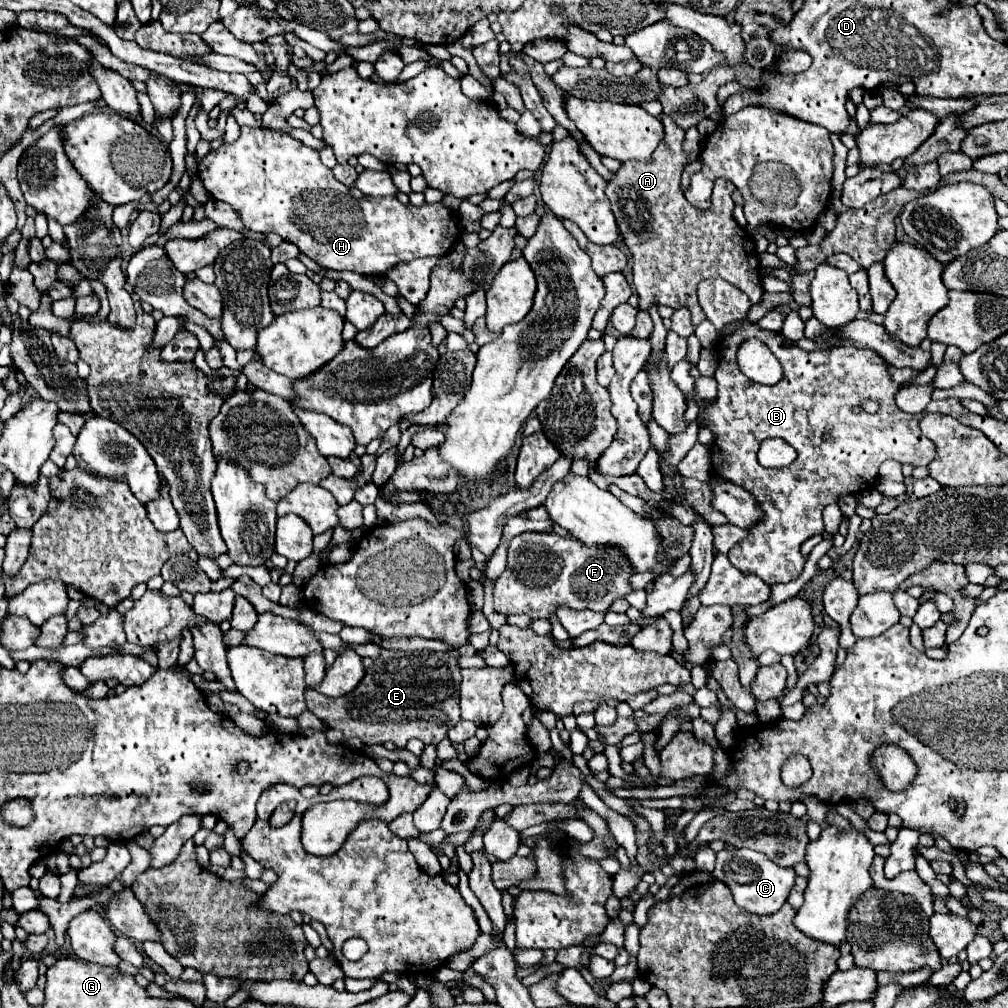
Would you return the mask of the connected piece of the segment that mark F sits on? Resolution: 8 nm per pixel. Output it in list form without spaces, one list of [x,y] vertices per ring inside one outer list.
[[[520,533],[512,539],[508,549],[508,567],[500,581],[494,585],[494,611],[502,615],[528,615],[532,619],[550,619],[556,613],[558,605],[568,605],[572,609],[592,609],[608,613],[616,599],[632,593],[630,577],[634,575],[628,559],[620,555],[620,551],[612,551],[612,547],[600,545],[584,545],[580,539],[568,535],[560,537],[556,533]]]

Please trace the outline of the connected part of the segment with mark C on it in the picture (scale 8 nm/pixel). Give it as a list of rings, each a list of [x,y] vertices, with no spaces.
[[[722,849],[716,853],[716,869],[712,871],[712,877],[730,887],[738,907],[752,911],[756,915],[772,915],[786,903],[788,891],[794,887],[796,873],[794,869],[780,867],[774,861],[770,861],[764,853],[752,849]]]

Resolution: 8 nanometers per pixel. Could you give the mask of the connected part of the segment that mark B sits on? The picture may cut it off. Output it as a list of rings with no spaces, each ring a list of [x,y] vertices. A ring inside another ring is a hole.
[[[710,277],[698,283],[698,299],[700,307],[706,315],[706,319],[714,325],[717,332],[716,353],[718,353],[718,369],[714,373],[714,379],[718,383],[718,397],[710,407],[706,407],[698,415],[698,425],[708,427],[714,433],[714,439],[710,443],[710,457],[712,457],[712,473],[746,489],[754,495],[758,507],[762,509],[762,519],[748,529],[748,537],[736,543],[728,551],[730,563],[740,571],[752,571],[756,573],[766,585],[776,583],[788,583],[796,579],[804,569],[804,557],[800,553],[800,543],[804,543],[808,537],[824,533],[822,523],[822,511],[826,505],[836,503],[840,495],[856,493],[874,487],[878,479],[878,469],[886,459],[896,459],[900,463],[908,463],[912,467],[926,467],[936,451],[934,443],[920,433],[920,415],[904,413],[896,407],[894,395],[900,389],[886,371],[884,359],[876,355],[874,351],[856,349],[856,347],[834,347],[834,349],[818,349],[818,351],[802,351],[794,345],[784,345],[786,337],[768,329],[762,329],[758,323],[748,321],[748,311],[752,307],[746,293],[742,293],[732,283]],[[738,323],[734,331],[726,331],[726,325]],[[758,337],[764,341],[770,351],[778,357],[784,377],[776,385],[760,385],[750,381],[736,363],[736,351],[742,341]],[[876,399],[880,403],[878,413],[870,415],[866,411],[854,413],[852,407],[860,401]],[[768,437],[780,437],[788,445],[792,445],[798,453],[794,463],[782,469],[766,469],[758,463],[756,453],[764,439]]]

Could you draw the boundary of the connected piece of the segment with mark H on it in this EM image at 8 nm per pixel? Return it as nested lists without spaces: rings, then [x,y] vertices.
[[[242,125],[240,137],[234,143],[222,143],[200,161],[198,177],[214,199],[226,201],[238,211],[246,229],[278,233],[318,265],[334,271],[354,271],[366,277],[380,277],[400,261],[444,257],[462,235],[460,219],[442,203],[424,203],[414,207],[412,203],[400,203],[396,197],[366,196],[354,187],[346,187],[336,181],[332,169],[322,165],[316,149],[272,129],[250,129]]]

